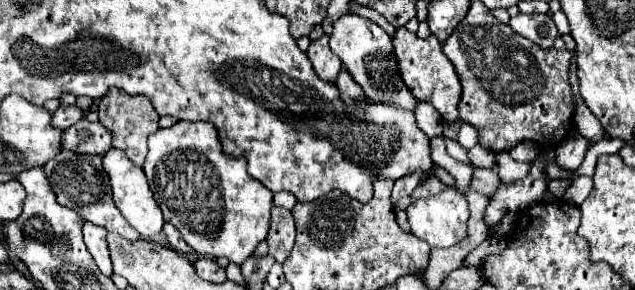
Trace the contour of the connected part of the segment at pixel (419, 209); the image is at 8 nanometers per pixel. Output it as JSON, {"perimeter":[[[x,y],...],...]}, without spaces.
{"perimeter":[[[446,187],[438,195],[412,201],[406,207],[406,215],[408,215],[410,231],[418,239],[426,241],[430,247],[452,247],[466,237],[466,221],[470,217],[470,211],[466,197],[456,187]]]}

